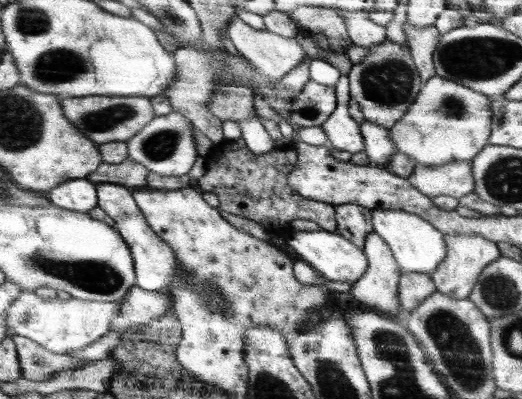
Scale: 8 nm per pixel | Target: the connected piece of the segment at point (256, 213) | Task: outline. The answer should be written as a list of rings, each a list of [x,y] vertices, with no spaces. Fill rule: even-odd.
[[[240,136],[238,140],[223,139],[215,144],[206,157],[207,174],[198,179],[200,188],[217,202],[227,213],[258,220],[270,236],[290,238],[292,220],[304,218],[312,220],[327,232],[335,232],[338,221],[335,217],[335,205],[300,196],[290,185],[288,175],[296,168],[299,158],[294,150],[274,148],[266,154],[255,154],[244,145]],[[286,232],[286,234],[284,234]]]

